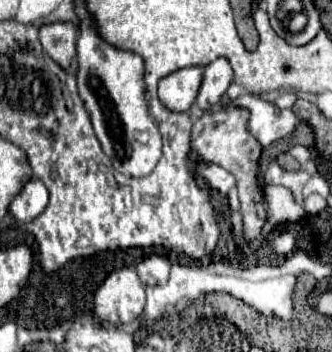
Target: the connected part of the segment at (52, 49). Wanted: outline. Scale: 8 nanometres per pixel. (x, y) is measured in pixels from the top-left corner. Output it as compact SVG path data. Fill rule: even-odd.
M46 23L40 27L40 43L44 51L62 67L68 67L72 57L76 55L76 39L78 39L78 29L74 23Z

